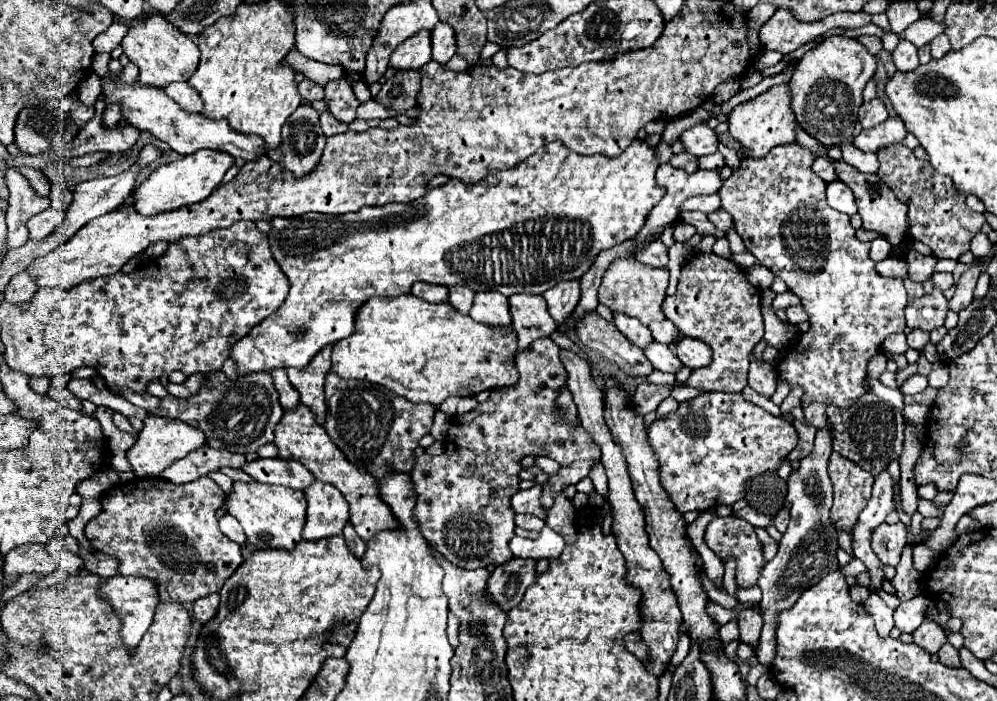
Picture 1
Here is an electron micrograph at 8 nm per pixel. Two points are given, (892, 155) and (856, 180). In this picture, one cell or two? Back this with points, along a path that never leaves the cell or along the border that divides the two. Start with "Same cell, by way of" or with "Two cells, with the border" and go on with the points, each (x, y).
Two cells, with the border (877, 173), (880, 179), (896, 194), (896, 197), (903, 201), (905, 206), (908, 206), (908, 233)

